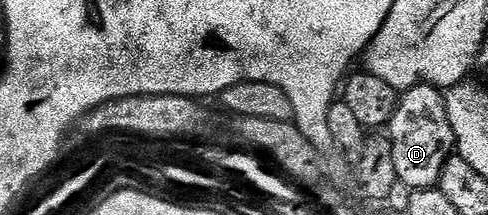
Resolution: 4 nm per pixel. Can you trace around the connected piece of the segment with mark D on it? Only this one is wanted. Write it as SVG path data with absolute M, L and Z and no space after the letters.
M415 84L399 97L389 125L393 166L400 184L412 190L438 185L445 162L456 151L453 127L446 113L444 93L432 84Z

